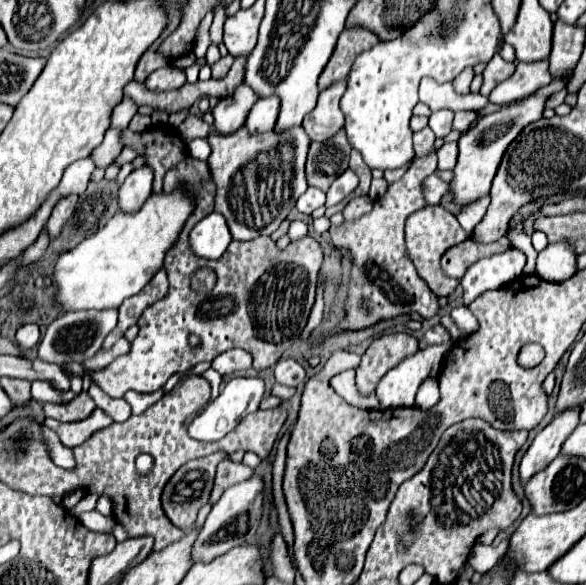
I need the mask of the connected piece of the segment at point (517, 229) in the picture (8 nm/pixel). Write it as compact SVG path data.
M522 221L518 222L514 227L510 228L508 238L511 245L515 245L517 249L525 253L527 262L526 266L524 267L523 274L534 274L538 253L531 244L531 238L524 234Z

